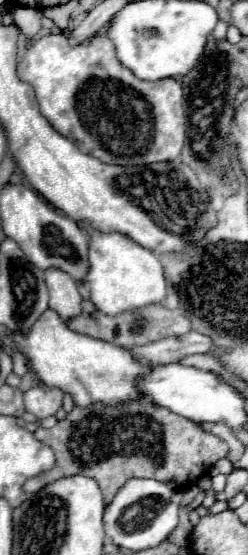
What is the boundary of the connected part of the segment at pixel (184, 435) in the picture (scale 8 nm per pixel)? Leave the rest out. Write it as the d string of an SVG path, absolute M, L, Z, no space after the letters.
M150 400L130 402L124 406L92 404L90 408L74 408L66 420L54 428L38 428L34 436L48 444L56 452L56 466L24 484L28 494L40 492L40 488L64 478L82 474L94 478L104 494L104 502L110 504L116 492L130 478L152 478L166 484L174 484L178 490L194 486L200 476L210 472L216 460L226 458L228 444L206 432L200 424L174 414L168 408L160 408Z

